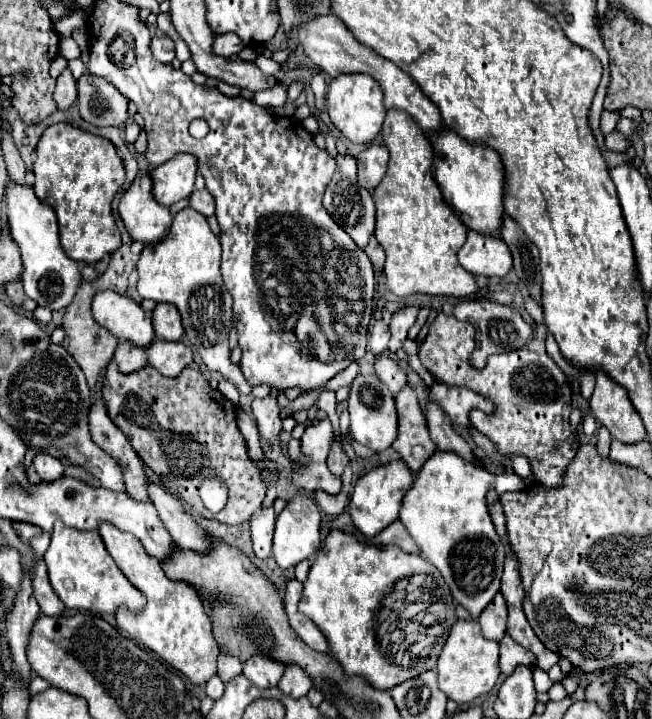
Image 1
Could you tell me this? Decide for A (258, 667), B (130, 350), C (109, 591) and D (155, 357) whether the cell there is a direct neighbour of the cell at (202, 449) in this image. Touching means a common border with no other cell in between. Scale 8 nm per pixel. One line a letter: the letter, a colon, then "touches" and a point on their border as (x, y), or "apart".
A: apart
B: touches (125, 372)
C: apart
D: touches (168, 376)

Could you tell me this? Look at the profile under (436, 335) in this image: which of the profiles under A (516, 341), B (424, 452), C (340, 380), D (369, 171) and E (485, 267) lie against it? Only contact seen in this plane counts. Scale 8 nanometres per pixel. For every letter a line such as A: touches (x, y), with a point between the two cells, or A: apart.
A: touches (490, 355)
B: apart
C: apart
D: apart
E: apart

